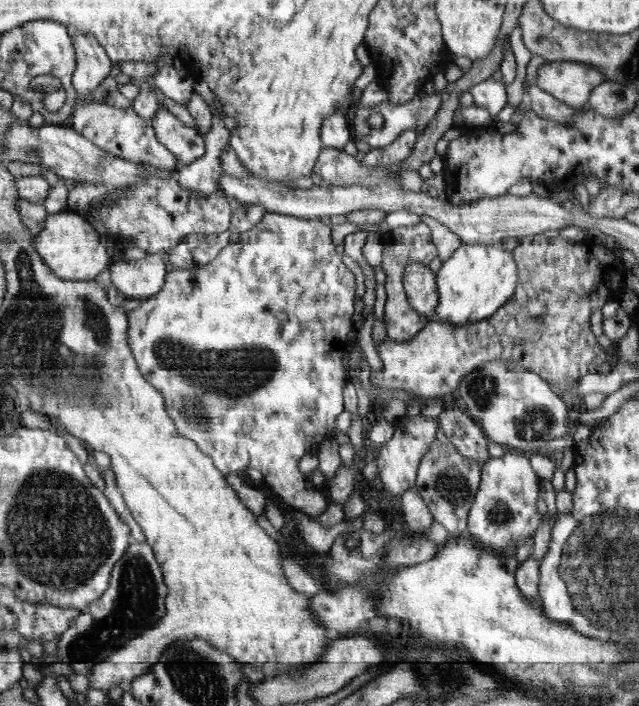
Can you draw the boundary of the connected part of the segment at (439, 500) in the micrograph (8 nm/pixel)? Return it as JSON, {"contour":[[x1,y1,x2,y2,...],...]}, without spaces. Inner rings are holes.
{"contour":[[433,442,429,448,429,454,425,454,419,478,417,478,417,490,431,508,435,520,447,528,451,534,451,540,461,538,469,530,469,512,473,508,473,500,477,496,481,484,481,462,469,460,467,456,459,454,457,446,453,442]]}

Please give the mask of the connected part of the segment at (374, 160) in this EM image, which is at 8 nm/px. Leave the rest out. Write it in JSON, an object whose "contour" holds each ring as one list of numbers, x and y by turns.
{"contour":[[403,132,401,138,395,140,393,146,381,148,381,150,371,150,369,156,365,156,363,164,367,168,395,168,401,160,407,160,413,156,417,142,419,142,417,132]]}

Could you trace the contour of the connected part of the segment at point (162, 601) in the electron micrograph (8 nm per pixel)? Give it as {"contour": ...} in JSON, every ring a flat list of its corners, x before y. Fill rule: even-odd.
{"contour":[[133,540,125,558,115,566,111,586,101,600,91,604,89,612,77,616,71,628,59,638,55,650,55,662,67,664,73,674,91,678,91,672,97,664,109,662,117,648,157,626,163,616,167,616,167,598,169,584,165,580,165,572,153,546,137,544]]}

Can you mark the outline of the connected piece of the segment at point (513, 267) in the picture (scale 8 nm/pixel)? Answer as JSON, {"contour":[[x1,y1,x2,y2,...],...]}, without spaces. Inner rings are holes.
{"contour":[[463,246,447,262,443,262,439,276,439,302,435,310,435,322,453,324,457,328,489,320,499,306,513,296,517,288,517,264,513,254,501,250,501,246]]}

